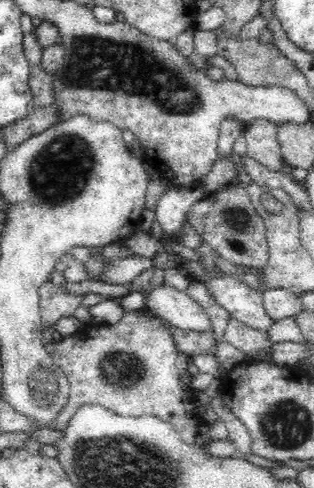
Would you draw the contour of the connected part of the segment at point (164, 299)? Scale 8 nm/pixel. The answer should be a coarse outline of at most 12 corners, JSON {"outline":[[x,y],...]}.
{"outline":[[146,291],[146,311],[182,331],[208,333],[212,319],[186,293]]}

